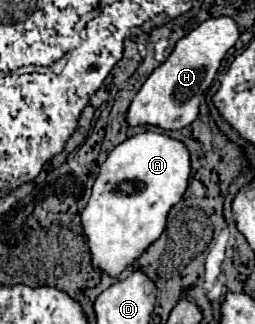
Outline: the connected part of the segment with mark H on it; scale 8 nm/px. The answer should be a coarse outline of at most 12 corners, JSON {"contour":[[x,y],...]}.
{"contour":[[209,18],[143,82],[127,124],[181,130],[199,114],[237,24]]}

